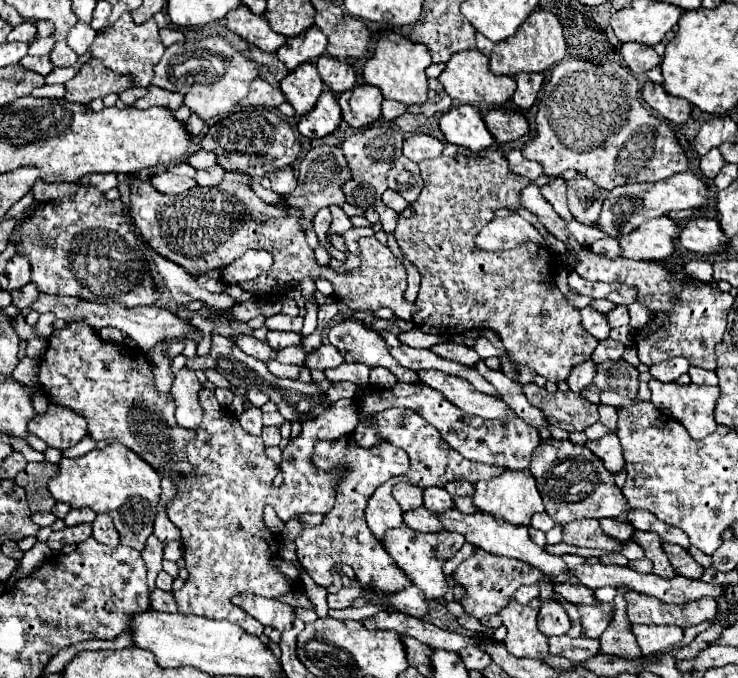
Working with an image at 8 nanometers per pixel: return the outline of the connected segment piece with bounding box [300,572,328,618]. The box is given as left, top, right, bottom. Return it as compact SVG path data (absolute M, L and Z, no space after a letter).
M302 572L300 578L302 578L302 586L304 586L306 596L308 596L310 602L314 604L316 614L318 614L320 618L326 618L326 616L328 616L328 604L326 604L326 594L328 594L328 592L326 592L326 588L318 586L306 572Z

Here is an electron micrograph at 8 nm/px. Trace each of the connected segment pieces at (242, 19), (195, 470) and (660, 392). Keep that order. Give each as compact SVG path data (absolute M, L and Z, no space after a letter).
M240 6L226 16L226 28L238 34L242 40L258 46L264 52L276 52L280 46L286 44L286 38L272 32L264 16L256 16L248 12L248 8Z
M66 324L60 330L54 330L48 338L48 348L40 358L40 390L52 398L54 402L72 408L74 412L82 414L88 422L88 434L94 440L108 440L108 442L122 442L132 452L136 452L142 460L146 460L156 470L172 470L172 482L176 484L176 496L166 504L168 518L182 530L182 546L184 546L184 560L188 570L188 580L184 586L174 592L174 600L178 612L182 614L196 614L214 620L230 620L240 624L248 634L262 636L262 624L244 614L244 610L236 608L230 598L242 592L260 594L266 598L278 598L286 592L298 590L296 584L288 582L272 564L278 558L278 540L266 528L262 520L264 504L272 504L276 514L282 520L298 518L306 512L320 512L326 514L334 506L336 500L336 484L346 472L338 470L318 470L312 468L312 448L316 440L336 440L336 436L348 434L356 428L356 406L352 400L336 400L328 410L318 414L316 418L304 422L302 434L292 438L290 444L284 448L284 482L280 488L272 486L276 476L276 464L262 452L260 436L252 436L242 430L234 414L222 408L212 390L200 390L198 400L204 412L204 420L198 428L186 430L176 424L174 410L176 402L170 394L162 394L154 386L154 374L146 354L134 346L118 346L106 342L98 336L92 336L84 324Z
M650 380L648 386L652 392L652 404L660 410L668 410L676 420L680 420L692 438L700 440L716 430L712 416L720 394L716 386L678 386L676 382L664 384L658 380Z

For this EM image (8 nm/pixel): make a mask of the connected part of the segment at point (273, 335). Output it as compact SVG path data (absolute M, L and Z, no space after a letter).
M268 332L266 340L276 350L282 350L286 346L296 346L302 342L300 334L296 334L296 332Z

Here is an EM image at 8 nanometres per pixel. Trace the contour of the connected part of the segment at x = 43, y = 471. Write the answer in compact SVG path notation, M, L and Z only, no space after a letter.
M28 462L24 470L16 474L16 484L20 484L26 490L26 500L30 512L50 512L54 508L52 494L48 492L46 484L56 474L58 464L50 462Z

